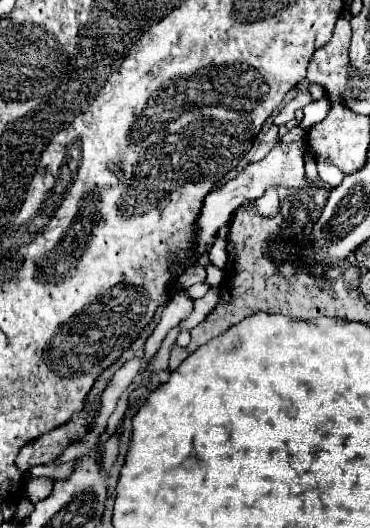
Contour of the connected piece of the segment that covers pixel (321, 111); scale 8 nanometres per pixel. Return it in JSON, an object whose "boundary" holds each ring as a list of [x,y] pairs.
{"boundary":[[[327,97],[309,103],[309,105],[303,109],[305,117],[303,117],[303,121],[301,121],[299,127],[301,127],[305,133],[308,133],[315,123],[319,123],[319,121],[325,119],[325,115],[327,115],[329,109],[331,109],[331,101],[329,101]]]}

